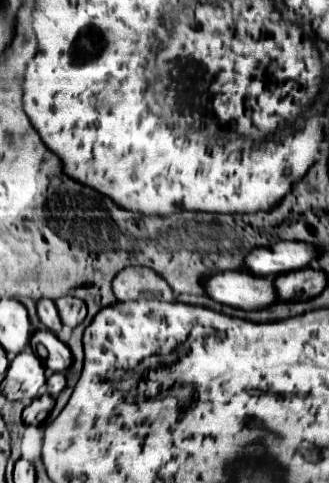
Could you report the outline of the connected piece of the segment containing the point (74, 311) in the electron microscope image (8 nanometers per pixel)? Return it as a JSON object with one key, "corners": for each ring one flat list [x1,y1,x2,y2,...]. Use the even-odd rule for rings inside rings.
{"corners":[[60,297,56,301,56,307,58,307,58,313,60,313,60,319,66,327,76,327,84,321,86,317,86,303,78,297]]}

